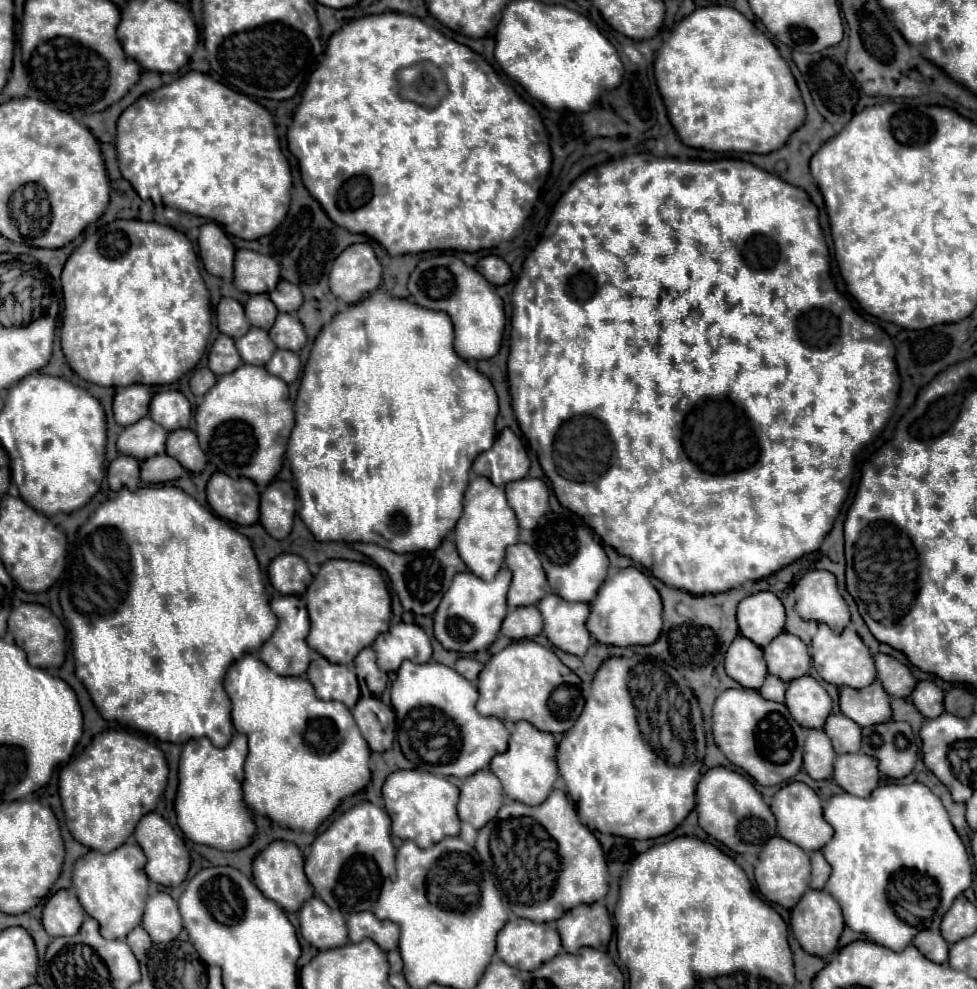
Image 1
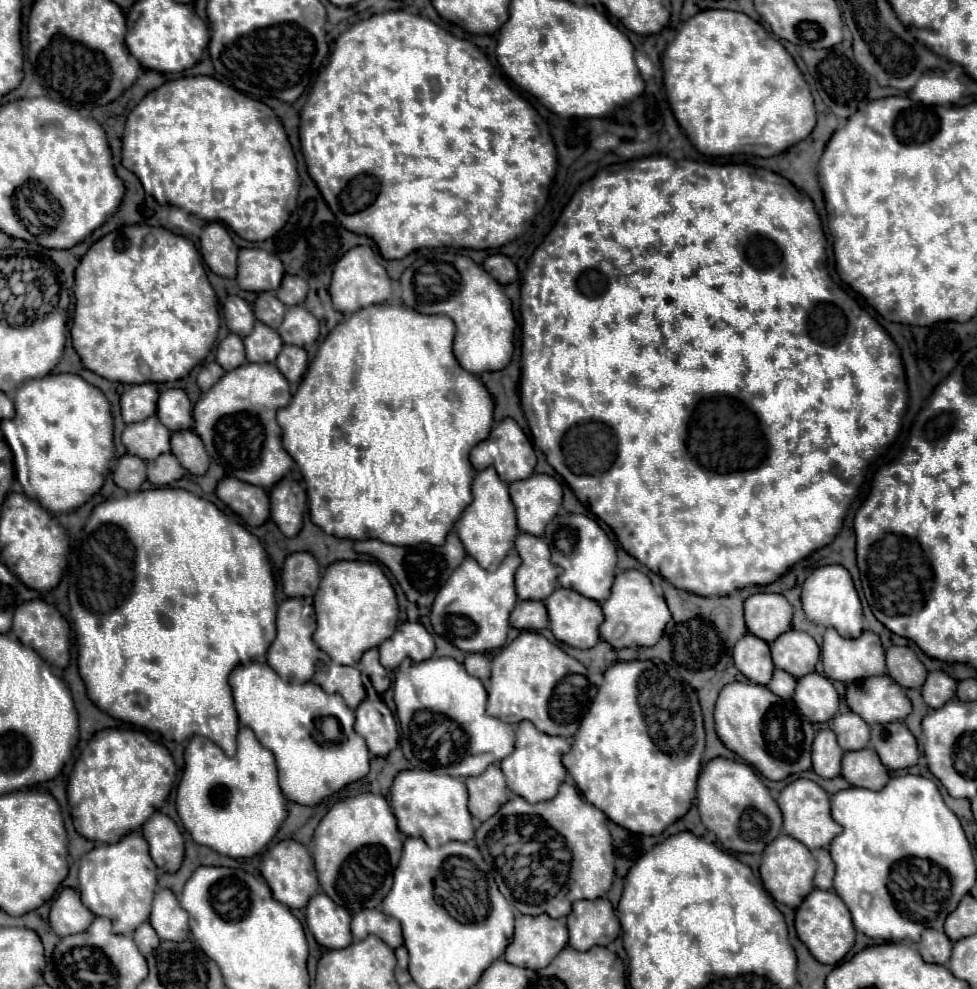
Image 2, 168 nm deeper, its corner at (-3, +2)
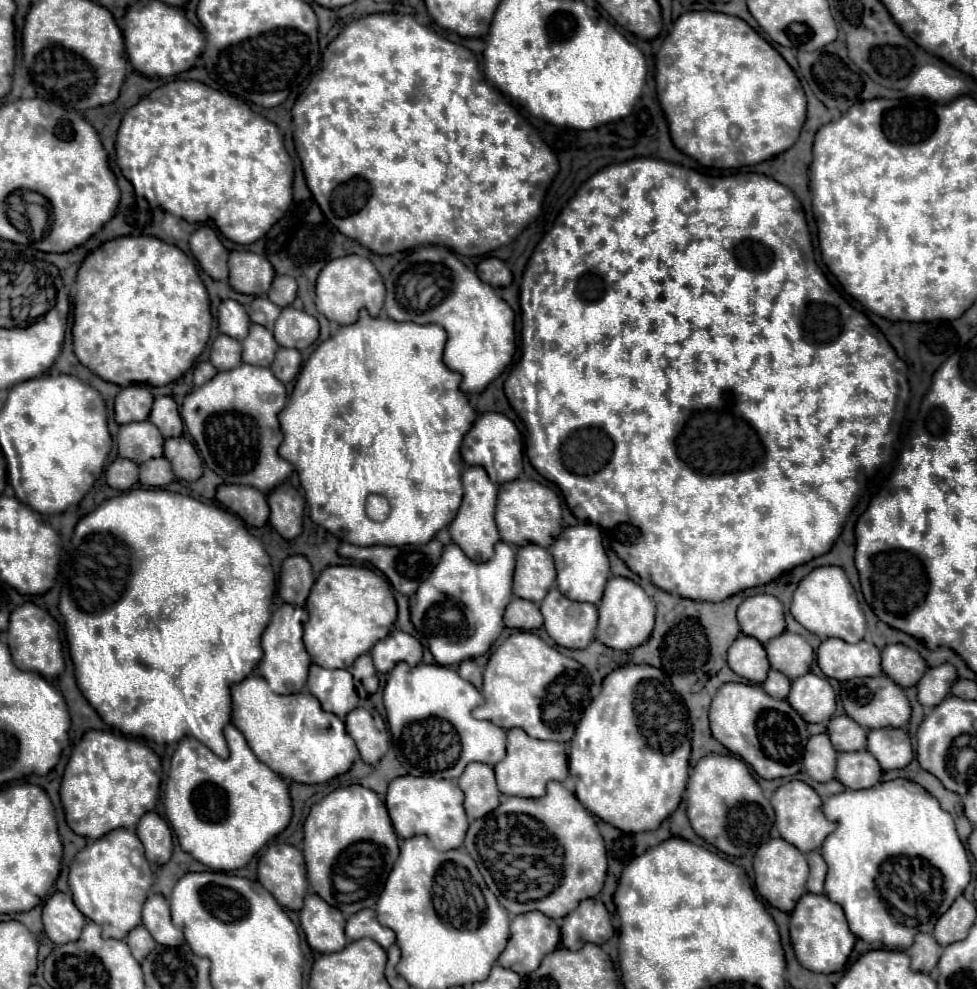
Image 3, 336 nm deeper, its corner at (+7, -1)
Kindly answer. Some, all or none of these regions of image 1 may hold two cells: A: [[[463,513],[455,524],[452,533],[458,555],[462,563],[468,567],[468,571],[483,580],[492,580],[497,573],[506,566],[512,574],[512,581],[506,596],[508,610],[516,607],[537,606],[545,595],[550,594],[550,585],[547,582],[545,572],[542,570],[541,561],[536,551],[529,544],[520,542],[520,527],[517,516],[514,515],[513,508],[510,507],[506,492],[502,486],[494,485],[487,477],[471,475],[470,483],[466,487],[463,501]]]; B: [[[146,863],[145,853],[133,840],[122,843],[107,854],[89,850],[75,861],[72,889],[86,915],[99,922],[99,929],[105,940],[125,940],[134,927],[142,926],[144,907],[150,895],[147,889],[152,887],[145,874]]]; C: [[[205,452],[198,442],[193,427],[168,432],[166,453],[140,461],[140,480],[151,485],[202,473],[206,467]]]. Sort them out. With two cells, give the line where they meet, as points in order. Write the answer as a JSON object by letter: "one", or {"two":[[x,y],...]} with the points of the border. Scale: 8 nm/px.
{"A":{"two":[[519,542],[513,543],[505,550],[504,565]]},"B":"one","C":{"two":[[165,454],[172,456],[187,473]]}}

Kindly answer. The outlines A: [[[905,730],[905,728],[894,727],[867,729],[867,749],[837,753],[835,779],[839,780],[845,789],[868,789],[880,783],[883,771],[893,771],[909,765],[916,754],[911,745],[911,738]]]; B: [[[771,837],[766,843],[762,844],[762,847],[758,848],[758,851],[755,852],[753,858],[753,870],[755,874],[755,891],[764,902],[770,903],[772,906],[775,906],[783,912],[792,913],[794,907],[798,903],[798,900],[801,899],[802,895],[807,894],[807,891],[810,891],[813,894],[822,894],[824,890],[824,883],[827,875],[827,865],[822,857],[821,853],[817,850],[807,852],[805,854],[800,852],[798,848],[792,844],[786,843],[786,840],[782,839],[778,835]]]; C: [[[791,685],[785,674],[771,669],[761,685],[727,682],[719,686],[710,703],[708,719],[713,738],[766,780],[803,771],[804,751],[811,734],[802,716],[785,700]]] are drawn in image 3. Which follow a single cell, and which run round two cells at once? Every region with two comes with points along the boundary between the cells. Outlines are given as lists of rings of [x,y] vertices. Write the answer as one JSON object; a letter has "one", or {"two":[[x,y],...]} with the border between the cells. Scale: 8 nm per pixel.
{"A":{"two":[[867,748],[867,751],[883,770]]},"B":{"two":[[805,856],[808,865],[807,890]]},"C":{"two":[[761,685],[768,694],[784,700]]}}

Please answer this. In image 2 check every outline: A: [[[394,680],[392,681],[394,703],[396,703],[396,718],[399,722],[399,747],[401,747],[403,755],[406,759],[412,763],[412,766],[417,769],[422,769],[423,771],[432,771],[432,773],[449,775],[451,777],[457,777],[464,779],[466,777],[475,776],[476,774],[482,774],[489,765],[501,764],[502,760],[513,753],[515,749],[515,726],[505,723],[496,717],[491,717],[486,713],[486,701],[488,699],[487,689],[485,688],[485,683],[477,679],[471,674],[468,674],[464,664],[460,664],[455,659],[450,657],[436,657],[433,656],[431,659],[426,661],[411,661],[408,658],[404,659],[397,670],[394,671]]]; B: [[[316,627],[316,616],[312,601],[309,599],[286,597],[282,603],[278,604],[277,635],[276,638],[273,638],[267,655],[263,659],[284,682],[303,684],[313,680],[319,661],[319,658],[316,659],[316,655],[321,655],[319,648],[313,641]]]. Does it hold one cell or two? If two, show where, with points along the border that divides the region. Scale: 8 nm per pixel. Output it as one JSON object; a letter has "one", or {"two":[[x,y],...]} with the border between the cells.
{"A":"one","B":"one"}

